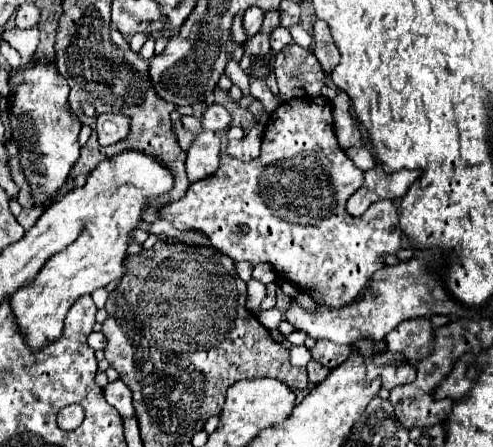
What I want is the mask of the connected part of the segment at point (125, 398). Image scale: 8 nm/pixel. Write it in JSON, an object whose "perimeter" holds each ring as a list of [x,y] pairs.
{"perimeter":[[[120,379],[114,382],[109,382],[103,391],[107,403],[115,405],[115,409],[119,411],[121,417],[135,417],[131,391],[127,389],[127,386]]]}

